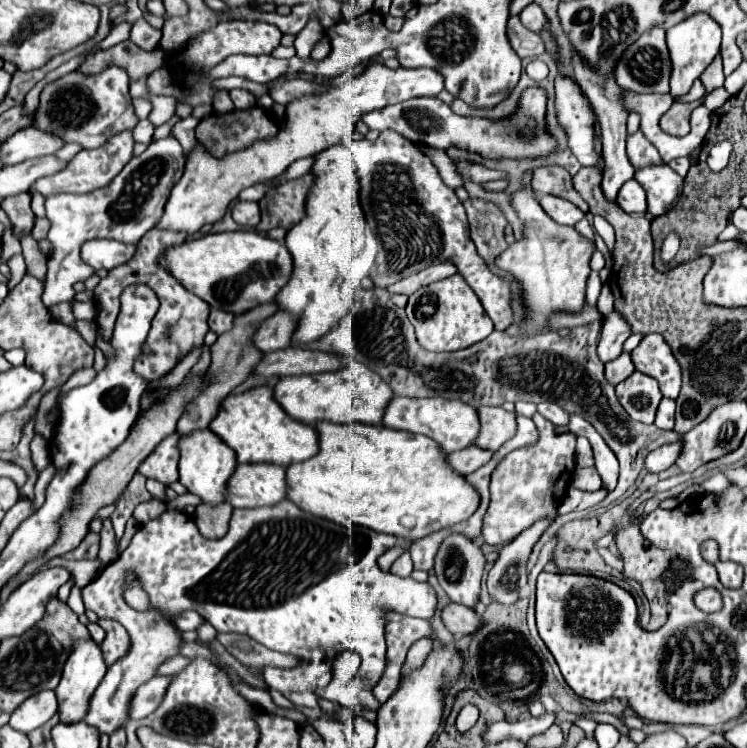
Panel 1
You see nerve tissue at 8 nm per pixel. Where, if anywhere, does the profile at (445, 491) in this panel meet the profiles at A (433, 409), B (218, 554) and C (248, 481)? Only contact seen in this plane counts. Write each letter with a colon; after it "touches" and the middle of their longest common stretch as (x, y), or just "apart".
A: touches (417, 433)
B: touches (340, 523)
C: touches (287, 483)

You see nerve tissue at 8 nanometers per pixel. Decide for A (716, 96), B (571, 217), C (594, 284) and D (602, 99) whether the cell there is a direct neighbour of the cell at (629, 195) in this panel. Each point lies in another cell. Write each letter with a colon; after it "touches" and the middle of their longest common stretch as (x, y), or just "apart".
A: apart
B: apart
C: apart
D: touches (620, 187)

